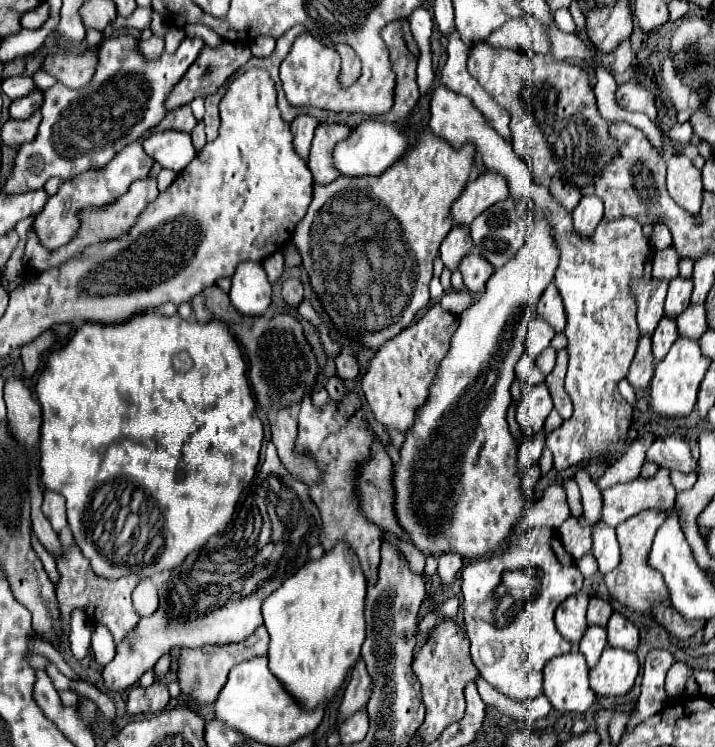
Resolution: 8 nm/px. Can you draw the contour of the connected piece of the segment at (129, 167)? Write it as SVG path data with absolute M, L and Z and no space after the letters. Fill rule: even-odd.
M143 138L135 140L133 144L129 144L127 148L123 148L123 152L119 152L107 166L103 166L101 170L91 170L85 172L83 176L75 176L71 180L65 180L59 186L59 192L55 196L51 196L45 204L45 208L35 216L33 220L33 230L41 242L41 246L45 246L49 252L53 252L55 248L65 246L67 242L71 242L79 230L79 212L85 208L103 208L113 204L119 196L123 196L127 192L127 188L141 178L149 176L149 170L153 166L153 160L145 154L143 150Z

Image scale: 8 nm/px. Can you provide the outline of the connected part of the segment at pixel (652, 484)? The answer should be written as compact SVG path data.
M659 468L657 474L649 480L637 478L627 484L615 484L603 494L603 512L601 522L611 528L617 528L627 518L639 514L641 510L673 508L675 488L669 478L669 470Z

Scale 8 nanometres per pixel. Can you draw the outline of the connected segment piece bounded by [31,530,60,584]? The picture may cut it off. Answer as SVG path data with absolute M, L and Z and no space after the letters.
M33 530L31 531L31 541L32 547L41 559L43 566L49 575L50 580L54 584L58 583L60 574L57 570L55 559L46 551L43 545L39 542Z

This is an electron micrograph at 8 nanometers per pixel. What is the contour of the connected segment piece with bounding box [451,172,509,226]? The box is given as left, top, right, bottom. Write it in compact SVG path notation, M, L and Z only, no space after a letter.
M485 172L477 180L469 182L463 190L463 194L455 200L451 214L455 224L469 226L481 212L485 212L489 206L493 206L499 200L505 200L509 196L507 180L495 172Z

